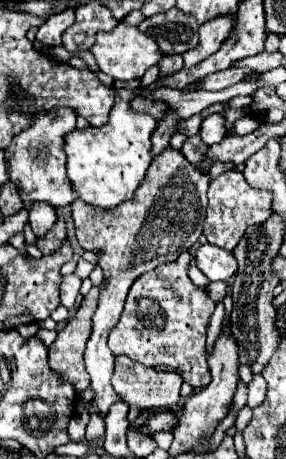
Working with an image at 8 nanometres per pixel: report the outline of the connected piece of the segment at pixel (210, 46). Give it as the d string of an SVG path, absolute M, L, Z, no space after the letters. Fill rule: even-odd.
M216 19L210 23L204 23L200 27L200 45L186 51L184 57L184 67L194 67L196 63L204 61L212 53L220 49L220 45L226 41L226 35L230 33L230 19Z

